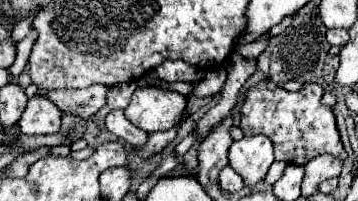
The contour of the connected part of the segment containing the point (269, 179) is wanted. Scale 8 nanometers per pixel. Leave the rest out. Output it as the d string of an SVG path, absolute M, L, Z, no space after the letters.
M274 161L273 165L269 167L269 171L267 171L267 175L265 175L263 183L265 183L265 185L273 185L277 179L281 179L281 175L283 175L285 167L287 167L287 163Z

